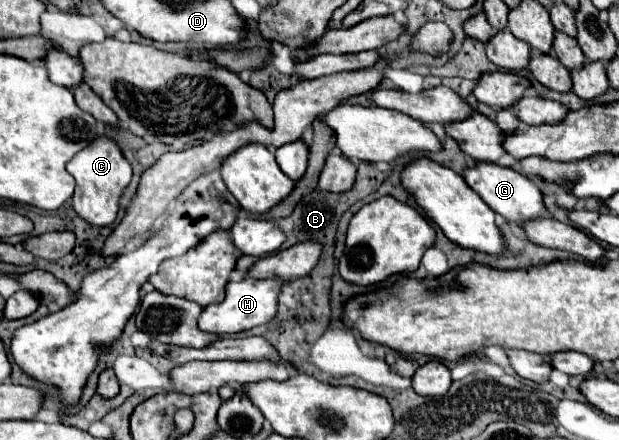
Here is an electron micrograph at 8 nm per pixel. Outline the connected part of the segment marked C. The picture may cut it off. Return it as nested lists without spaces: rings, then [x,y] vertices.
[[[100,136],[96,144],[90,144],[82,152],[78,152],[66,164],[66,168],[72,168],[70,172],[76,180],[76,192],[72,196],[74,212],[92,226],[110,226],[116,220],[120,198],[132,180],[132,166],[122,156],[116,142]]]

